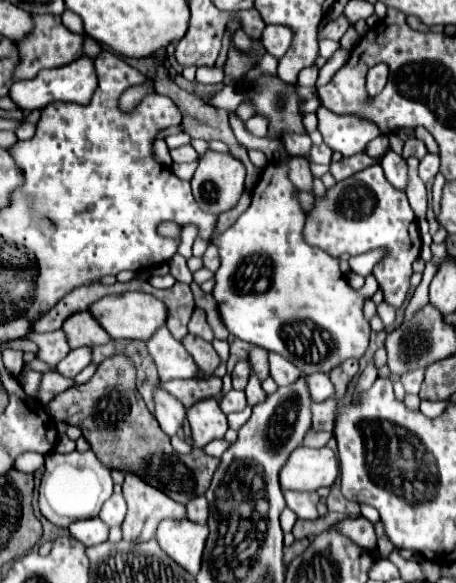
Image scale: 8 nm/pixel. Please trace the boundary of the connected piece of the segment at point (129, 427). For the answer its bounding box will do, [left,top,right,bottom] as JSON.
[46,353,220,505]

